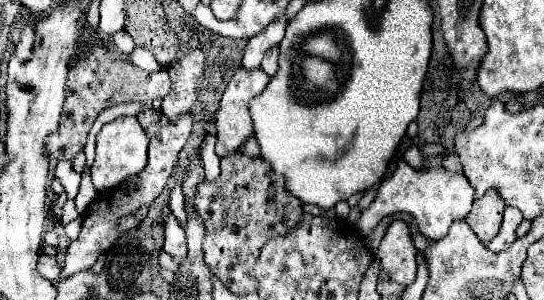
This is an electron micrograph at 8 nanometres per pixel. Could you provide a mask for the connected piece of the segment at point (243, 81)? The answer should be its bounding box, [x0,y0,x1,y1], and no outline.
[216,68,270,158]

